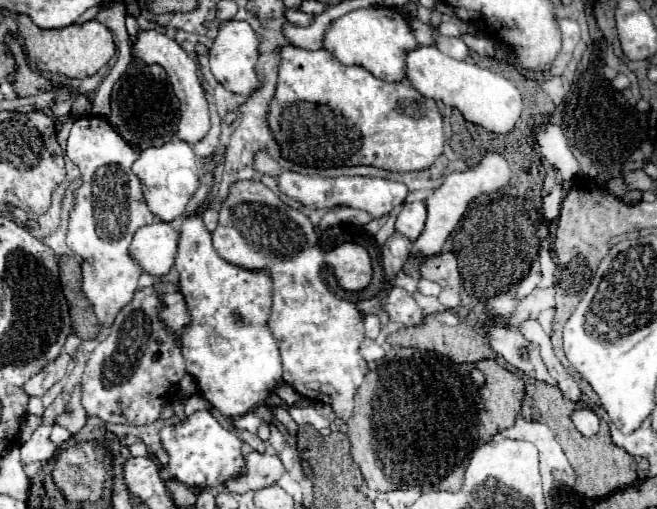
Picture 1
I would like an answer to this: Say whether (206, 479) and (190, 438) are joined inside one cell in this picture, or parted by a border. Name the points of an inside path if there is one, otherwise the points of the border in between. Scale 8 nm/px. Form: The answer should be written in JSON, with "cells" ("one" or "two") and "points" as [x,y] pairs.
{"cells":"one","points":[[216,460]]}

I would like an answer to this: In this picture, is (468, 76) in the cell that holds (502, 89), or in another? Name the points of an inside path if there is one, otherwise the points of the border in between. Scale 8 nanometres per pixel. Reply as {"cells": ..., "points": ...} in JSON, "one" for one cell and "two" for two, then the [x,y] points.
{"cells":"one","points":[[485,83]]}

